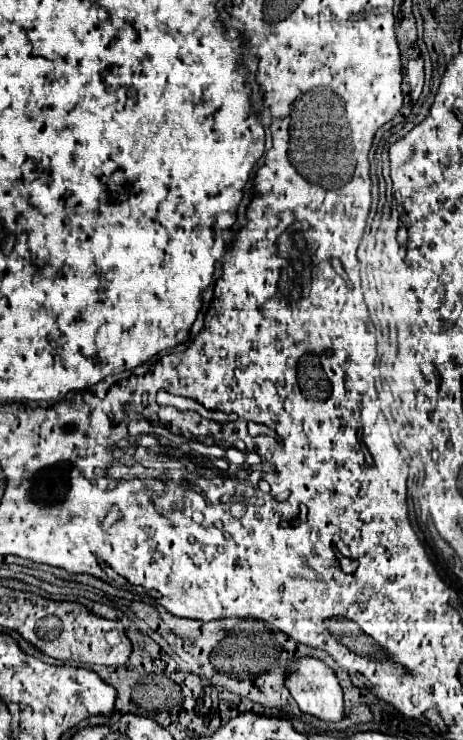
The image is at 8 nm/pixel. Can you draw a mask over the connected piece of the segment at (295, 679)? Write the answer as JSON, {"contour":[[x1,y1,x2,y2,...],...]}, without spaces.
{"contour":[[304,657,298,663,292,663,288,667,288,683,286,687,290,689,290,695,296,699,298,707,314,717,326,722,339,722,346,717,344,713,344,703,342,703,342,689,338,685,338,679,330,667,326,667,322,661]]}

